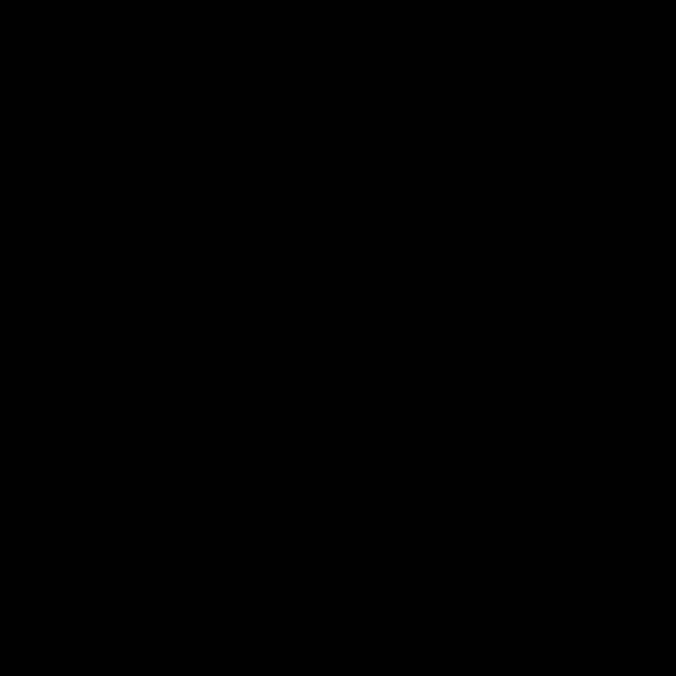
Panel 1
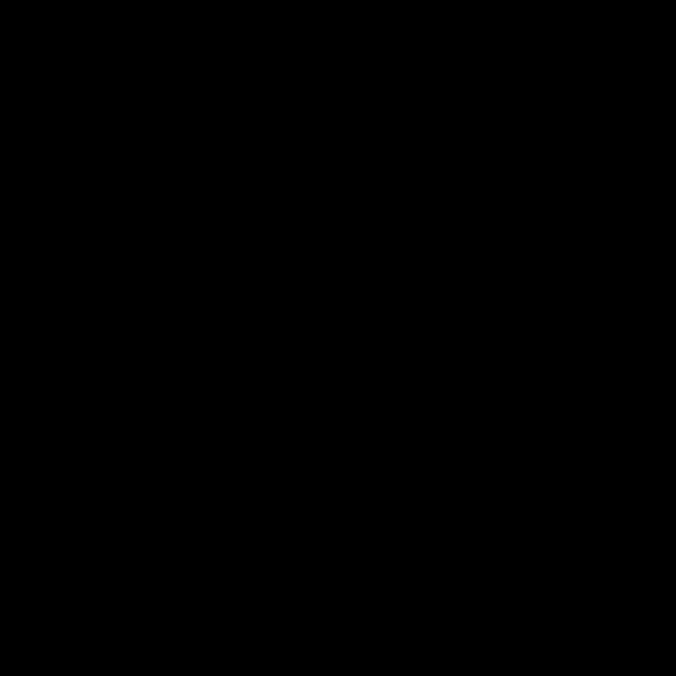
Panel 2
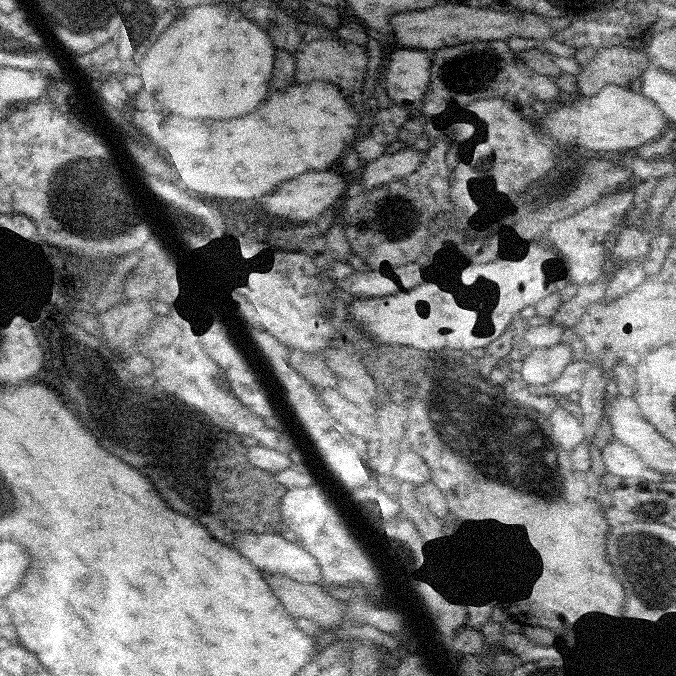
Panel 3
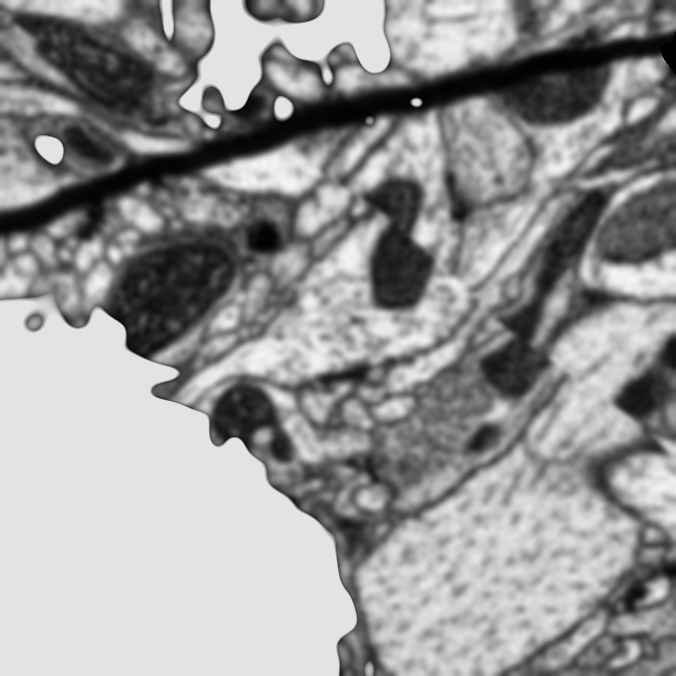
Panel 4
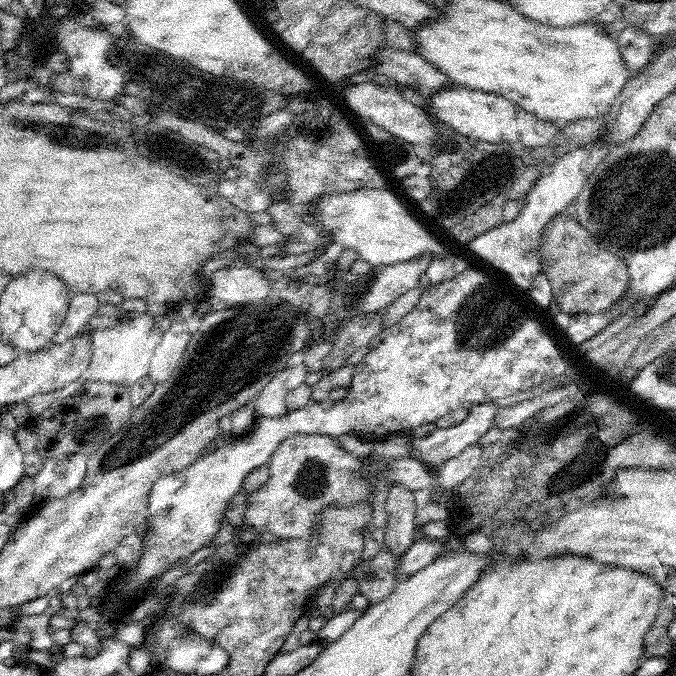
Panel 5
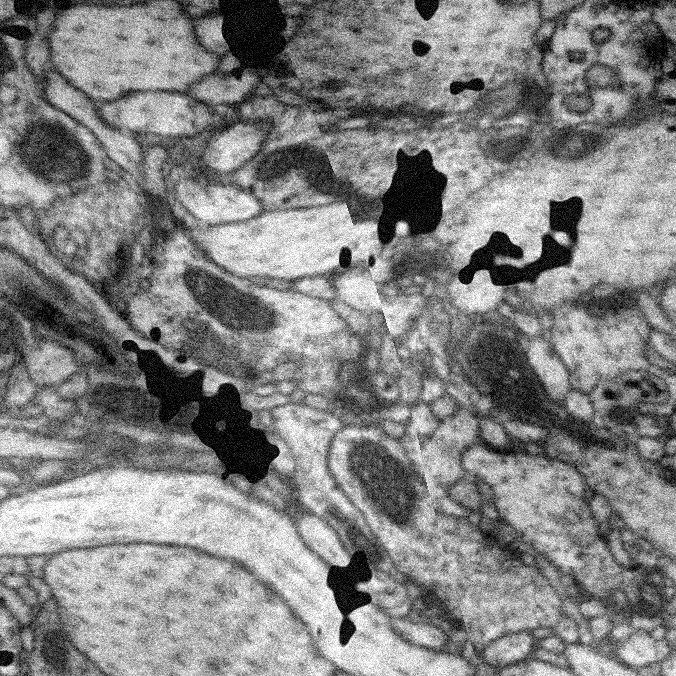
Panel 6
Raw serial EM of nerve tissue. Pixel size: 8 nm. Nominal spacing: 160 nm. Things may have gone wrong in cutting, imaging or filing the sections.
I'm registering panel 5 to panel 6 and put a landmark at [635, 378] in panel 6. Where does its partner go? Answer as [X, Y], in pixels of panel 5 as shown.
[80, 389]

